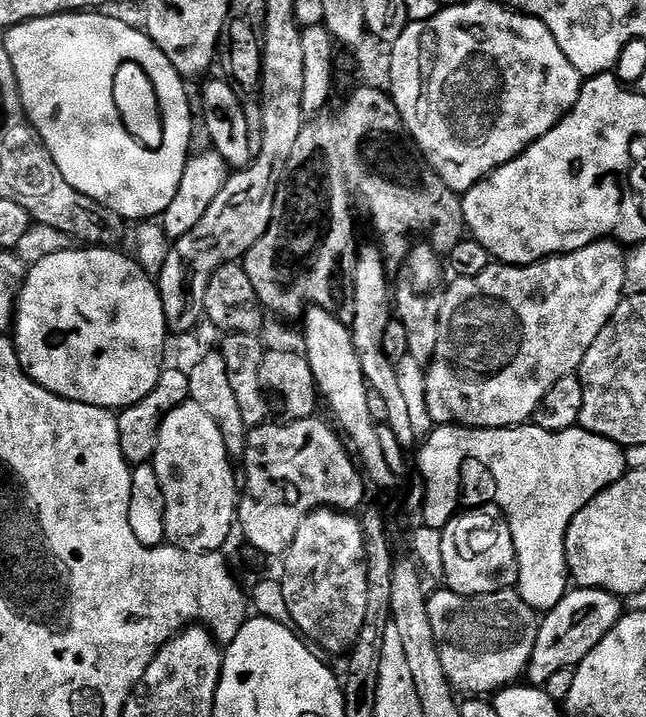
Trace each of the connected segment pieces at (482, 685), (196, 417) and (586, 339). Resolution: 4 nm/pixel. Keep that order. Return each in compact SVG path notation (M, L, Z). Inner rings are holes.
M443 590L432 592L428 597L430 626L434 626L434 638L438 658L442 658L442 670L457 693L495 694L502 688L517 683L525 675L528 663L534 654L534 642L538 638L540 620L536 609L532 608L520 596L519 591L505 590L485 596L459 596L457 592Z
M189 402L178 406L174 410L170 410L170 414L162 422L160 433L158 434L158 450L154 457L154 467L158 474L158 482L162 486L162 498L164 499L164 534L167 543L171 547L181 548L187 552L220 552L223 549L223 544L227 542L232 528L234 532L234 525L238 520L238 472L237 469L236 472L232 469L232 464L234 464L233 457L228 455L226 442L218 430L214 418L210 418L210 414L206 414L206 410L202 410L202 406Z
M601 238L582 250L565 252L563 256L551 256L549 260L539 260L537 264L521 266L492 262L489 263L486 270L482 270L482 274L478 274L474 278L453 279L447 285L444 301L440 307L440 326L436 330L436 353L433 354L427 365L424 377L426 406L433 425L454 424L462 428L515 428L521 424L529 423L535 417L542 398L546 398L546 394L550 394L554 382L579 373L582 358L586 358L586 350L590 350L590 346L594 346L594 338L598 338L598 334L602 334L602 330L610 322L614 310L618 310L621 300L626 295L624 287L625 259L625 249L617 241L611 238Z

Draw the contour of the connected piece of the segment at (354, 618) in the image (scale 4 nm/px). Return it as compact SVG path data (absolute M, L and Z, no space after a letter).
M317 508L309 512L302 518L298 532L294 534L294 542L284 553L282 563L285 568L282 583L286 606L299 635L311 641L321 653L333 652L336 656L350 653L358 642L367 606L367 552L364 549L361 521L355 515L341 514L330 508Z

